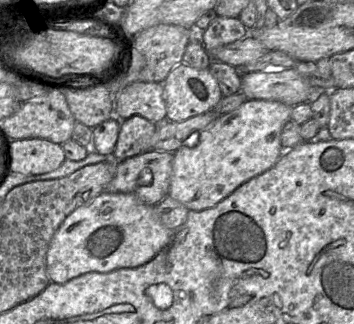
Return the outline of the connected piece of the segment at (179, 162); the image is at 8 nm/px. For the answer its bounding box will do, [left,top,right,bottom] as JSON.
[168,100,292,211]

